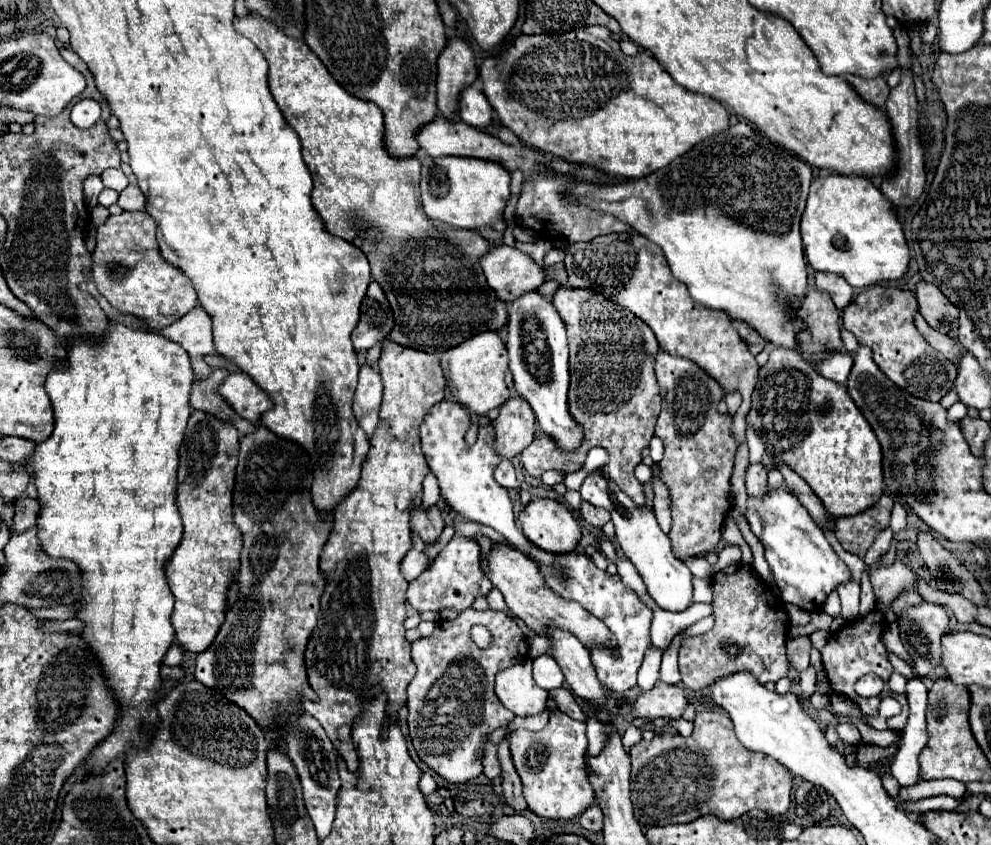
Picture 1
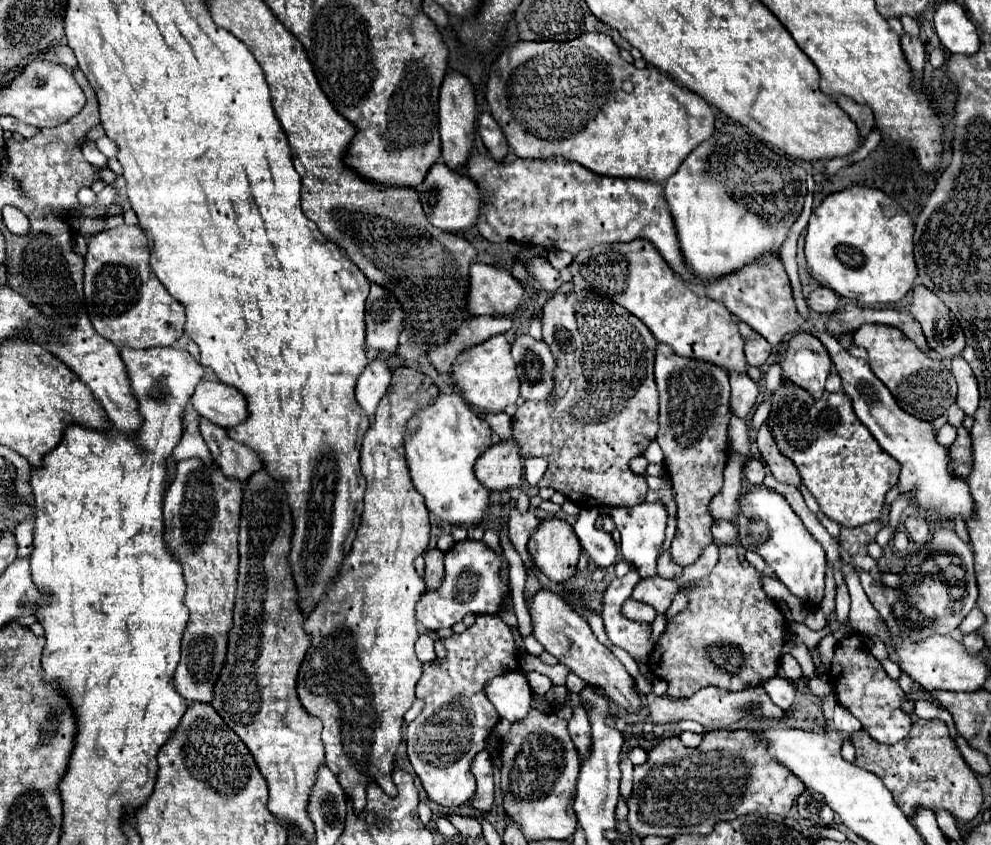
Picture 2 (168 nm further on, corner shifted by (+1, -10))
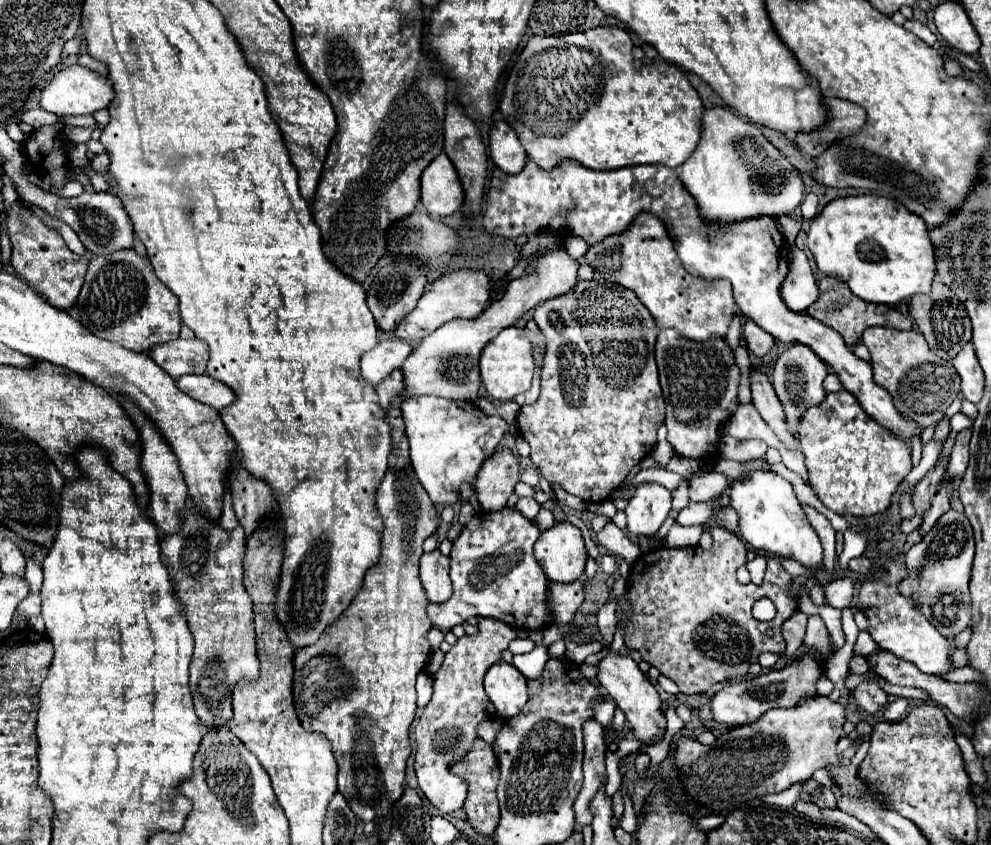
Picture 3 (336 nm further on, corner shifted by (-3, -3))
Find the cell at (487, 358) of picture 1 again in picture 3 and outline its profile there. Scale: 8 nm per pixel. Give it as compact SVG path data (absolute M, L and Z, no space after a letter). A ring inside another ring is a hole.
M509 326L503 332L499 332L481 352L481 380L489 392L491 398L507 402L513 400L517 394L531 388L533 370L535 370L535 358L533 358L533 344L527 338L523 328Z

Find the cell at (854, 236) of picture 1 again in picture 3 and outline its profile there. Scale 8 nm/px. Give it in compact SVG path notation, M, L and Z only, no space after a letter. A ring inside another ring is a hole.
M847 196L833 200L823 212L813 218L809 228L807 246L815 256L819 270L827 276L837 276L849 284L851 292L865 302L895 306L913 294L929 294L931 282L937 272L933 242L929 240L927 224L903 204L883 196Z

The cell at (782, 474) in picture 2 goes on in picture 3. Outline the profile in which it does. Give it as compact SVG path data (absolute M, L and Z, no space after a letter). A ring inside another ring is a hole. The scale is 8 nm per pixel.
M751 368L749 372L749 380L751 380L751 394L753 394L753 404L759 410L759 414L765 418L765 422L773 428L773 432L789 446L795 448L795 438L789 434L787 424L785 424L785 414L783 414L783 406L777 398L777 394L773 392L773 386L769 382L769 378L759 372L757 368Z

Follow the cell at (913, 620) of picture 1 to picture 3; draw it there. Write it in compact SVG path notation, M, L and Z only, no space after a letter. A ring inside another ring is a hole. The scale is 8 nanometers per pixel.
M945 512L931 532L905 554L907 578L899 584L901 594L913 598L925 618L945 638L955 638L971 622L971 598L969 598L969 576L975 556L975 540L969 520L963 512Z

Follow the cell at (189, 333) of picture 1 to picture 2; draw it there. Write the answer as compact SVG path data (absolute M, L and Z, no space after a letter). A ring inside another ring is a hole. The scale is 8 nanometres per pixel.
M189 405L185 415L183 415L183 423L185 423L185 433L181 437L181 443L177 445L177 449L173 451L173 459L181 461L181 459L189 459L189 457L201 457L201 459L211 459L211 453L205 445L205 441L201 439L201 433L197 429L197 421L199 415L197 411L193 411L193 407Z

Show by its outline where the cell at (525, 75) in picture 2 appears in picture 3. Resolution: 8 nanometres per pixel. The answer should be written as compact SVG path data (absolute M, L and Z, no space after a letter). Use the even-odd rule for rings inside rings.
M603 26L603 28L593 28L587 32L575 32L575 34L564 34L561 36L533 36L529 38L527 46L519 54L517 62L511 68L511 74L505 82L505 94L499 104L499 112L507 124L513 126L517 132L521 144L525 146L529 158L539 164L543 170L551 170L563 160L575 160L581 166L589 170L617 170L625 166L637 166L637 164L663 164L669 168L679 168L695 150L699 138L701 138L701 116L703 116L703 102L697 94L697 90L689 84L687 76L679 66L665 62L665 60L655 60L651 64L643 64L641 68L633 66L633 54L631 54L633 42L629 34L623 28L617 26Z

